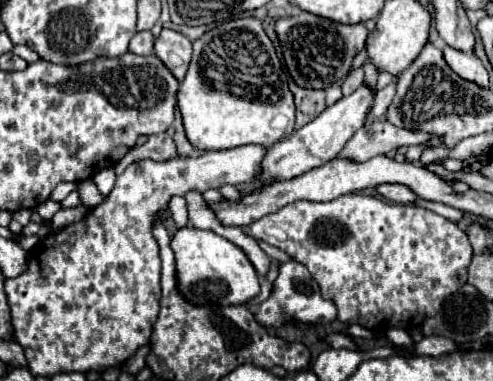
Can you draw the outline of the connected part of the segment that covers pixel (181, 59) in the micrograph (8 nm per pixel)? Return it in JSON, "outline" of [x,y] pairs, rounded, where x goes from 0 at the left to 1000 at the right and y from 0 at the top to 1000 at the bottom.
{"outline":[[[331,76],[314,102],[314,144],[347,181],[347,192],[367,213],[379,192],[387,160],[387,108],[351,76]]]}

